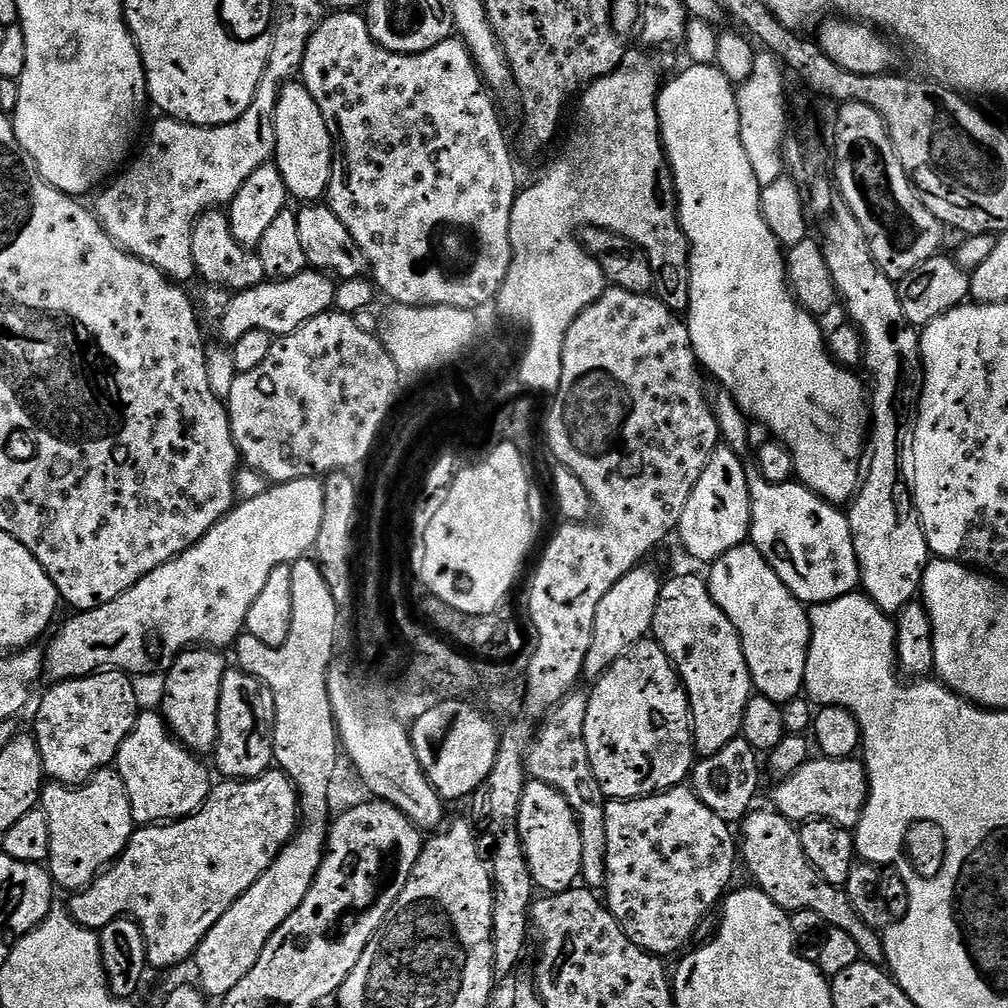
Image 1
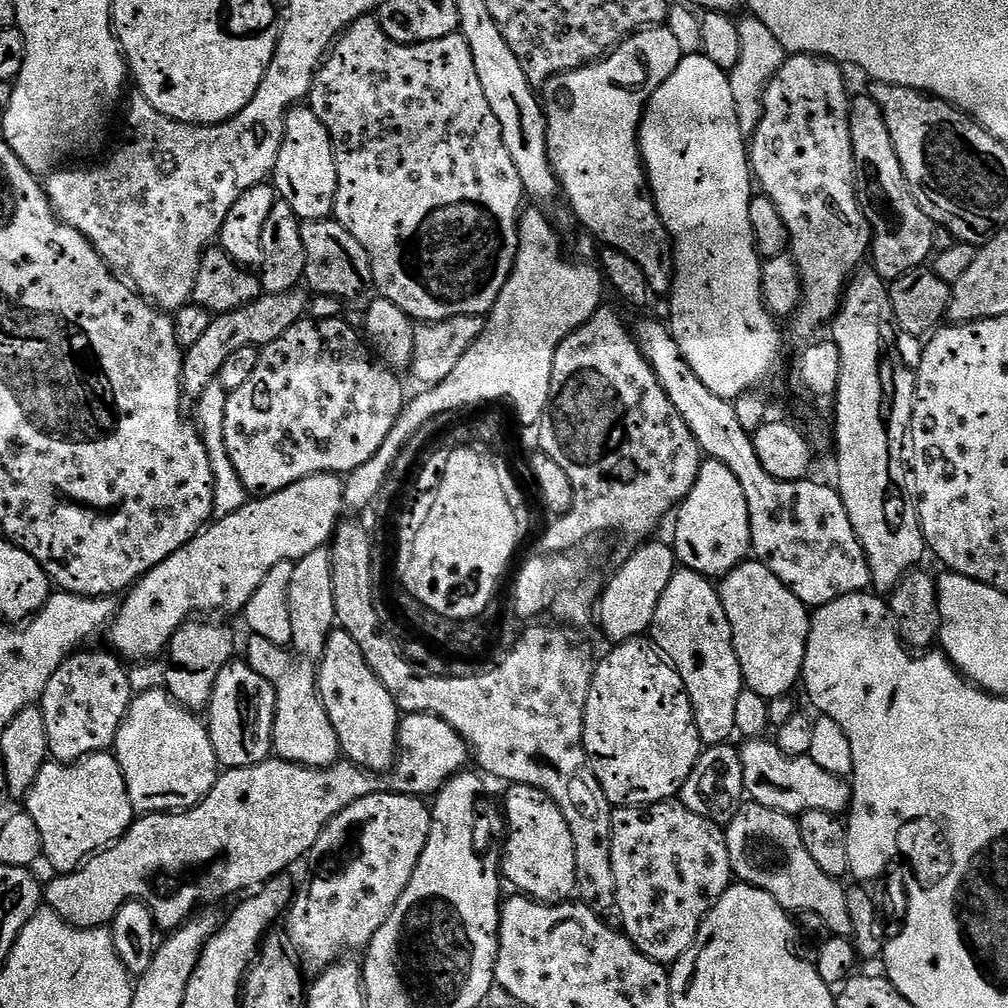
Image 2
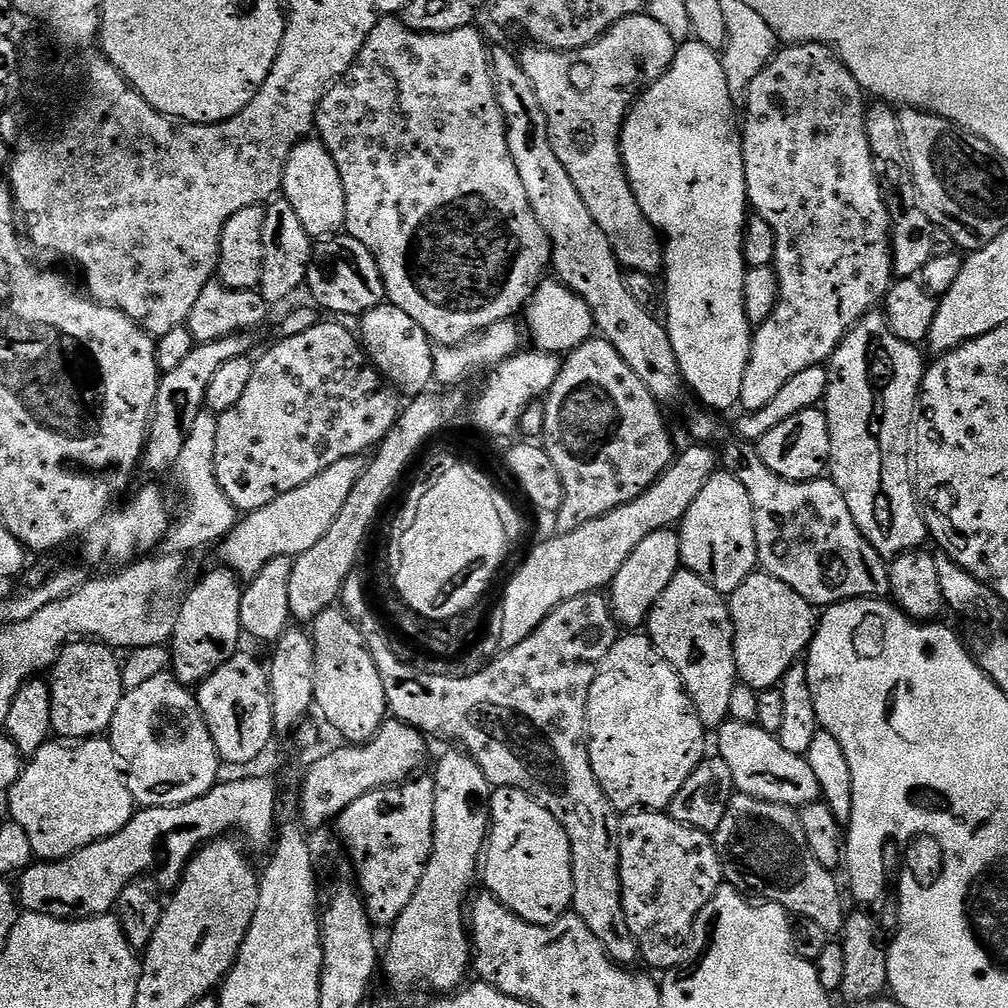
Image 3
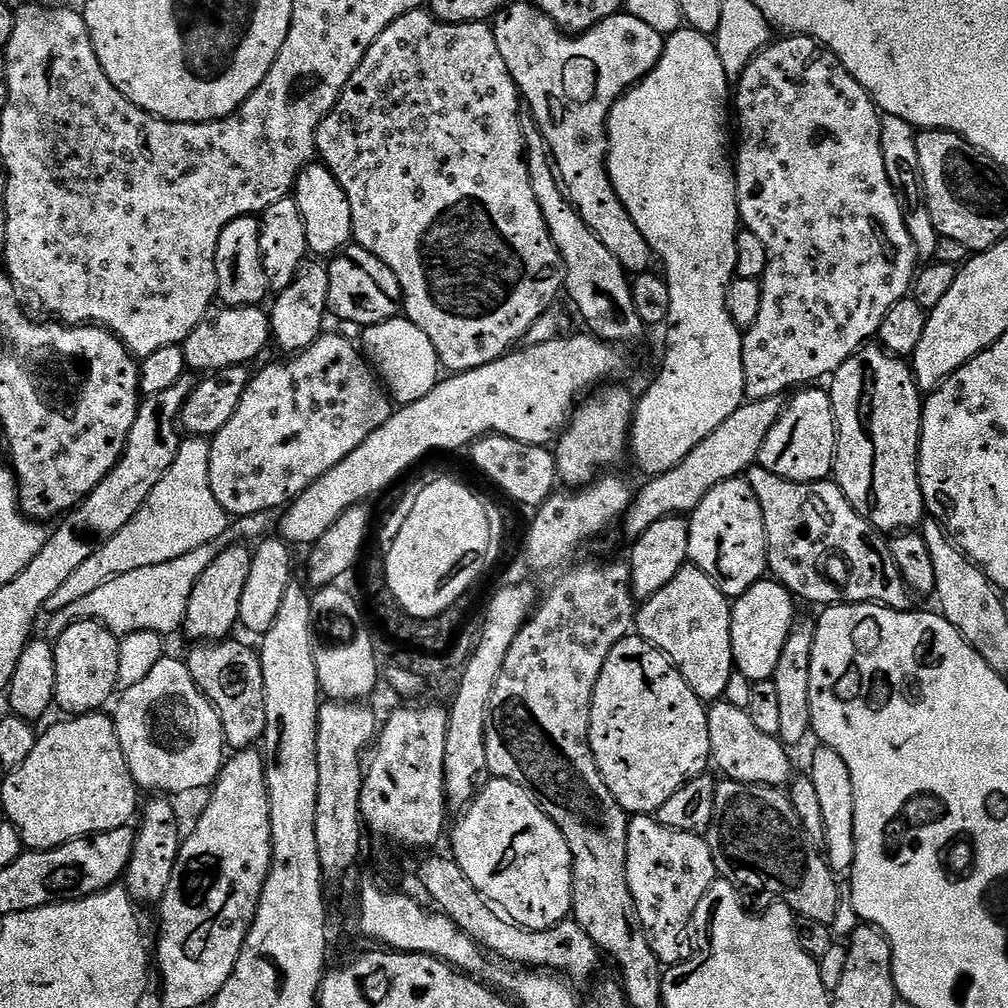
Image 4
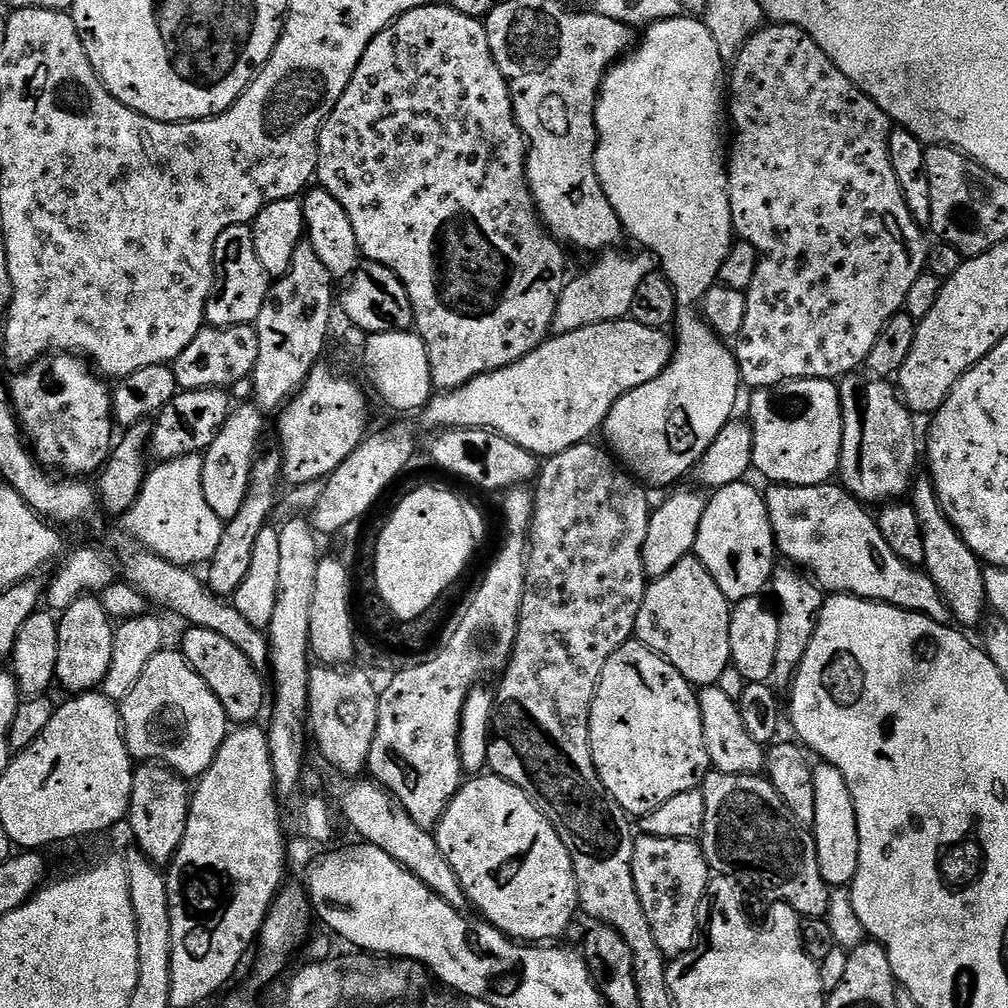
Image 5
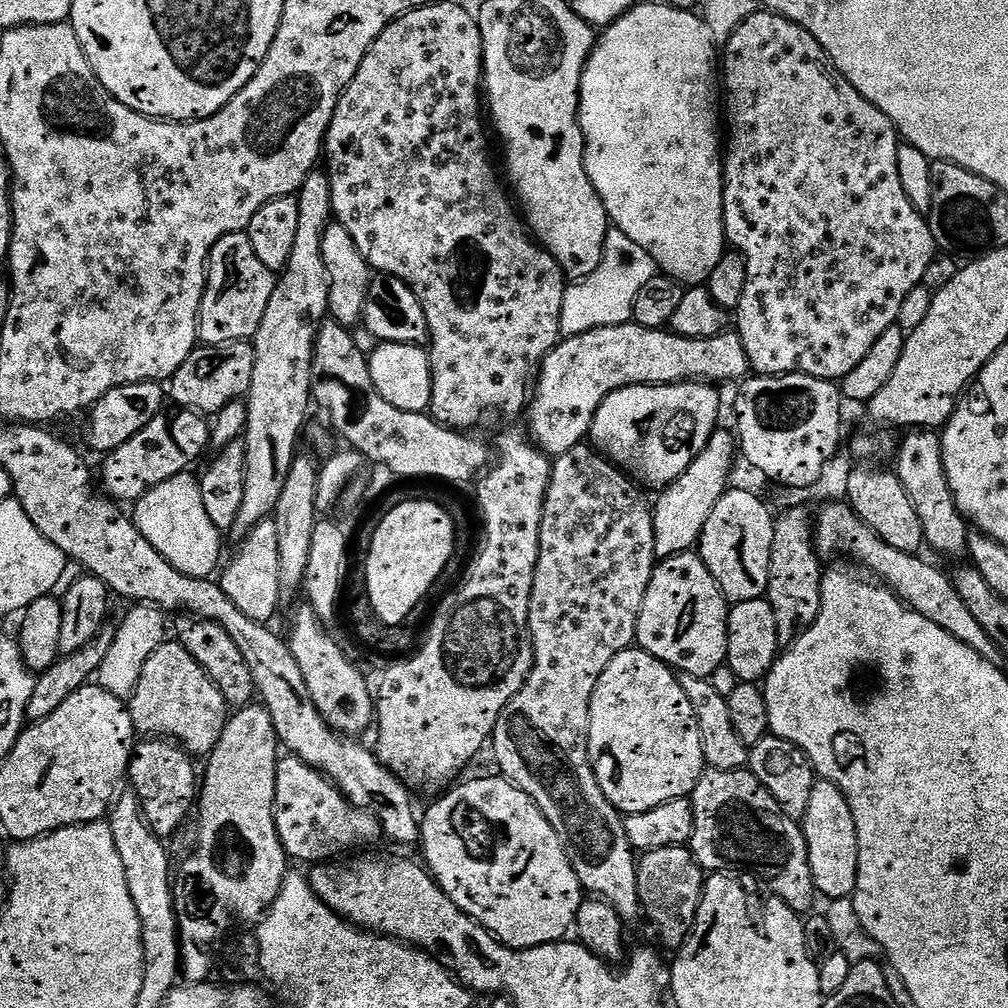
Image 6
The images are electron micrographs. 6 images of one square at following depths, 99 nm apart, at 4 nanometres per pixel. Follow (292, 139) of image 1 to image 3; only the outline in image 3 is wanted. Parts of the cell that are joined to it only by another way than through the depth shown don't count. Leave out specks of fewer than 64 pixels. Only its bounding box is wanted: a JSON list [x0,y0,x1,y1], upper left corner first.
[283,138,346,238]

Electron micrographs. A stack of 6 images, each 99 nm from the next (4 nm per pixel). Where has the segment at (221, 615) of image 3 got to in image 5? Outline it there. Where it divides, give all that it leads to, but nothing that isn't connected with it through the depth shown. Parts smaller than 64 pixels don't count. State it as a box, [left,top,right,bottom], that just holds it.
[206,446,284,598]

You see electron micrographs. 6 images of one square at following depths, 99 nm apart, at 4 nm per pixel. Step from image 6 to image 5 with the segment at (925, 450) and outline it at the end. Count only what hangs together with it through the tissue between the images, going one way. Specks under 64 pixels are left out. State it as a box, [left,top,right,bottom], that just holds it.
[910,479,988,629]

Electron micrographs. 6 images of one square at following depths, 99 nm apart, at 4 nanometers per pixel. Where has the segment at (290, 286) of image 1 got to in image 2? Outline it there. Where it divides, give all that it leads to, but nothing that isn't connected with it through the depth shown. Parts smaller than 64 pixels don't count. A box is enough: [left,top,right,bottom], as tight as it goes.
[182,290,310,402]

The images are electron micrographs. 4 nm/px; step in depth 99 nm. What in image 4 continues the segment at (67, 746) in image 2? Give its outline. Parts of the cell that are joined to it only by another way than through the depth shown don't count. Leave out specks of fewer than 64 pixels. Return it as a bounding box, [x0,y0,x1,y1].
[55,619,120,717]

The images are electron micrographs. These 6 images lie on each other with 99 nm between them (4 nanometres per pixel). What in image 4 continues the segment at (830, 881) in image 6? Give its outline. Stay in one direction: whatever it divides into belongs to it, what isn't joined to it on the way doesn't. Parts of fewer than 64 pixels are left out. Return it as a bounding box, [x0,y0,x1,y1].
[810,746,856,873]

